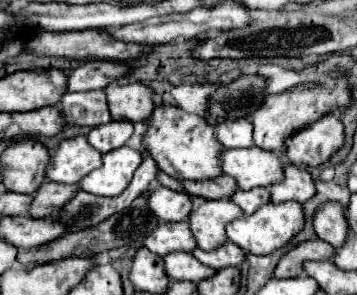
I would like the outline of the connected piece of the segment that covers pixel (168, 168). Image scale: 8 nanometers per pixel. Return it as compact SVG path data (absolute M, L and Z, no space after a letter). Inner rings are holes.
M157 105L153 111L153 117L147 121L149 129L143 135L143 149L155 157L161 171L167 175L187 181L187 179L211 179L219 177L221 171L221 153L223 145L215 137L215 129L207 125L207 121L199 115L185 113L179 107L173 105Z

